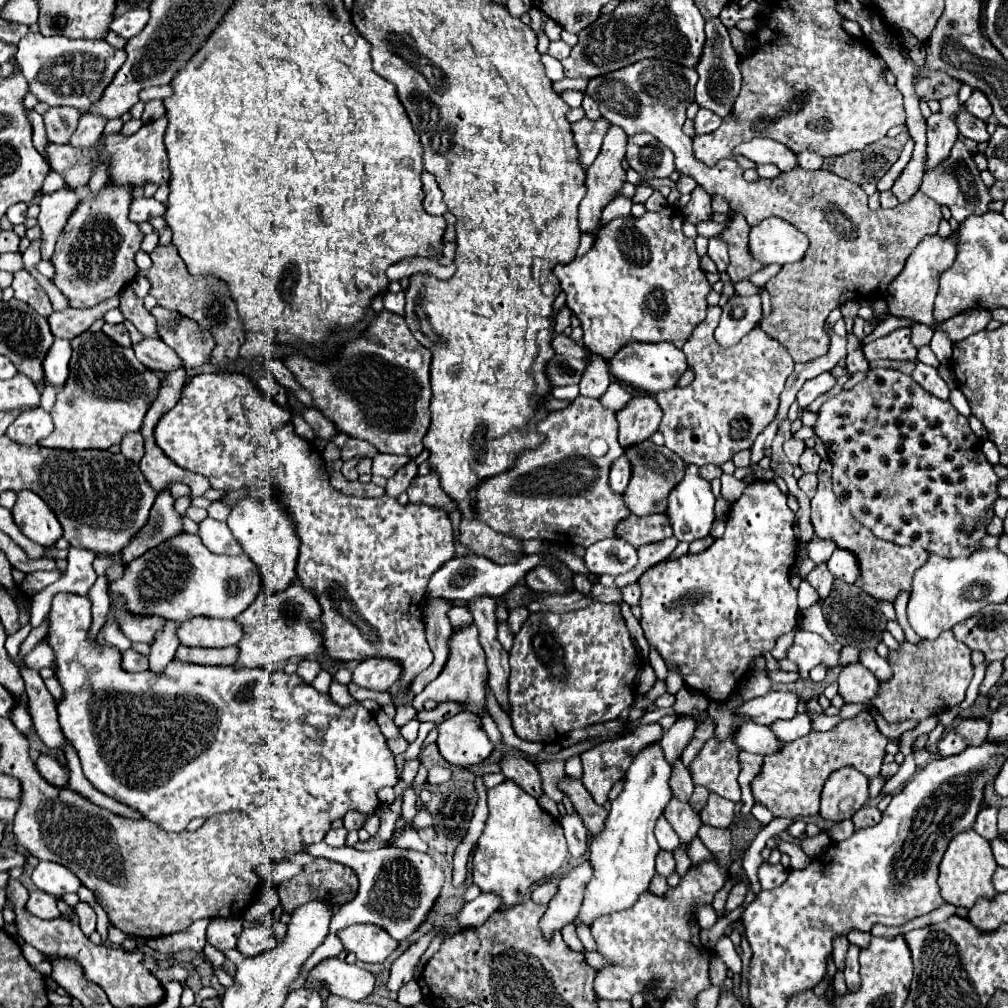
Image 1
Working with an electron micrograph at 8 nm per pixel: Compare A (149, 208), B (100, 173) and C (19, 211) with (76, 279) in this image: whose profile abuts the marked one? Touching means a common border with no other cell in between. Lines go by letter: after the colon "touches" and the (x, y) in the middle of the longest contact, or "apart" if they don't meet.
A: touches (128, 210)
B: touches (99, 191)
C: apart

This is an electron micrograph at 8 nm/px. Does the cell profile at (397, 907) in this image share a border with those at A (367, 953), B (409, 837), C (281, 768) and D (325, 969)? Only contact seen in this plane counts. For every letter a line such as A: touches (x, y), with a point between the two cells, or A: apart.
A: touches (365, 923)
B: touches (409, 847)
C: touches (313, 843)
D: touches (318, 963)

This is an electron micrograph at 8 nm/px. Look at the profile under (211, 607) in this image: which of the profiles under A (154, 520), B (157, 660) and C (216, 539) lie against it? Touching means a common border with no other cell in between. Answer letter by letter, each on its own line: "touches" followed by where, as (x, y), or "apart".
A: touches (154, 548)
B: touches (172, 620)
C: touches (216, 553)

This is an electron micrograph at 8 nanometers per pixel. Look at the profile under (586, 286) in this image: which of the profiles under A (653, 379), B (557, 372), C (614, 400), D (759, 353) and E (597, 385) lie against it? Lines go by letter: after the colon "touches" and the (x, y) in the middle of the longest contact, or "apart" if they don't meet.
A: touches (645, 342)
B: touches (583, 347)
C: apart
D: touches (695, 327)
E: touches (598, 355)

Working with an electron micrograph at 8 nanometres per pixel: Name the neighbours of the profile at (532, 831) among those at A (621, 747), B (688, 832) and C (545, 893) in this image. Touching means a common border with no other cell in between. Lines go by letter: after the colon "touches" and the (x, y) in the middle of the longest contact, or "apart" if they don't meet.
A: apart
B: apart
C: touches (536, 885)

